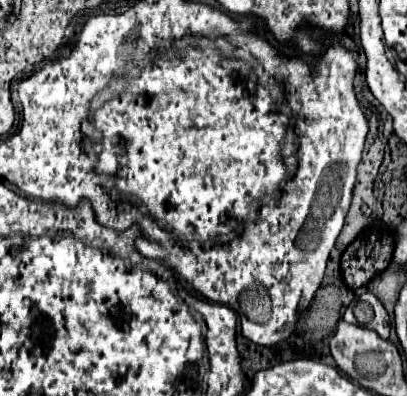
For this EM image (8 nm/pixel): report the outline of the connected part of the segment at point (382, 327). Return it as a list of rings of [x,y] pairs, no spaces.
[[[365,292],[363,296],[361,296],[365,302],[369,302],[371,306],[373,306],[373,310],[375,310],[375,318],[373,318],[373,322],[371,324],[367,324],[367,328],[369,330],[373,330],[373,332],[377,332],[381,338],[389,338],[389,330],[391,330],[391,326],[389,326],[389,314],[387,314],[387,310],[385,310],[385,306],[379,302],[379,298],[377,296],[373,296],[371,292]]]

